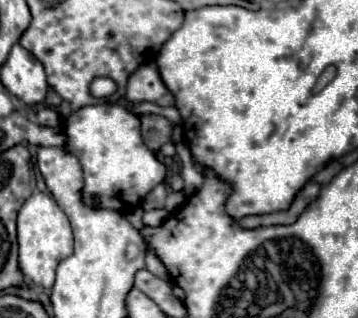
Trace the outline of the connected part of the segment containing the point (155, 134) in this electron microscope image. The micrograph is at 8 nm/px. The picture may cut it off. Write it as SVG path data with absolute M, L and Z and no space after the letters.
M141 115L141 135L145 145L157 153L161 149L161 145L165 143L173 143L171 135L173 135L173 125L159 115Z

